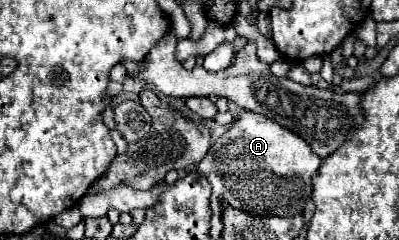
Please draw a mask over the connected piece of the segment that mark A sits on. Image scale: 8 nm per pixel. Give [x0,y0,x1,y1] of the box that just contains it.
[197,111,320,217]

